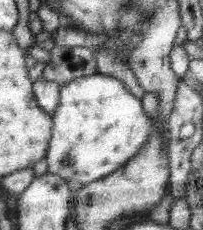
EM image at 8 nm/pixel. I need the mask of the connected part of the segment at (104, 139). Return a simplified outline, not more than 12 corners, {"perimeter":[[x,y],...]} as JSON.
{"perimeter":[[102,73],[60,85],[47,172],[74,192],[130,162],[151,115]]}

